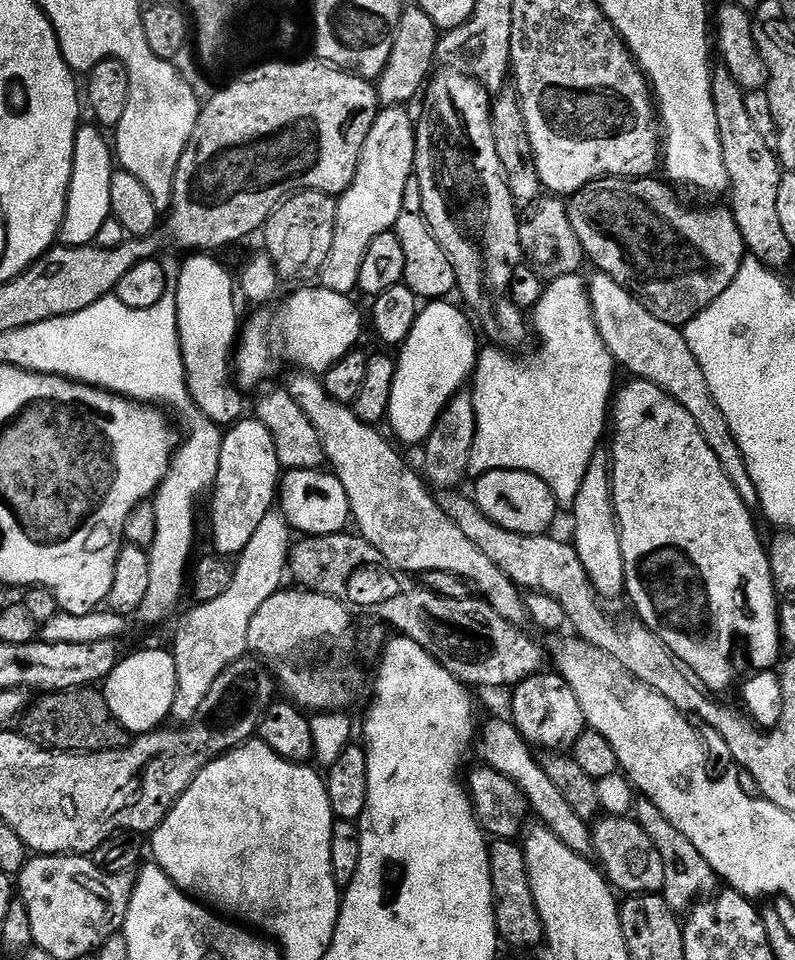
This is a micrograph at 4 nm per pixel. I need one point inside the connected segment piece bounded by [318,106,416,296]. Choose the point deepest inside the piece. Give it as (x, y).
(370, 206)

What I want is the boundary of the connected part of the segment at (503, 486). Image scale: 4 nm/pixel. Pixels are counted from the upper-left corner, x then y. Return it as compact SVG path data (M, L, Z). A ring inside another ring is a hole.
M503 468L483 473L477 480L480 481L476 484L474 499L488 520L511 532L531 536L543 536L551 529L548 527L556 520L558 505L550 486L546 486L542 478L522 470Z

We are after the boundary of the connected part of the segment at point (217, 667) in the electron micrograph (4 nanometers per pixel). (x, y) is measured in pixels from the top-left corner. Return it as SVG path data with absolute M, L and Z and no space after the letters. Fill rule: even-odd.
M279 510L268 512L266 518L262 518L258 530L254 530L254 538L250 538L246 550L235 561L229 588L214 601L197 603L181 618L176 628L176 637L170 643L176 667L176 693L170 717L173 725L190 723L194 714L198 714L198 706L202 706L206 694L210 694L210 686L218 682L218 678L235 660L245 659L250 618L258 614L266 598L281 591L283 584L280 583L284 576L286 580L288 554L293 540L293 533L283 514Z

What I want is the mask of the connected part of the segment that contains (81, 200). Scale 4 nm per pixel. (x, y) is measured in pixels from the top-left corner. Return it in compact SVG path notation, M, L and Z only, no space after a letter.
M82 124L76 129L71 184L68 187L67 206L58 237L65 247L87 247L96 239L102 222L111 219L110 191L116 166L112 152L104 145L103 131L94 124Z

